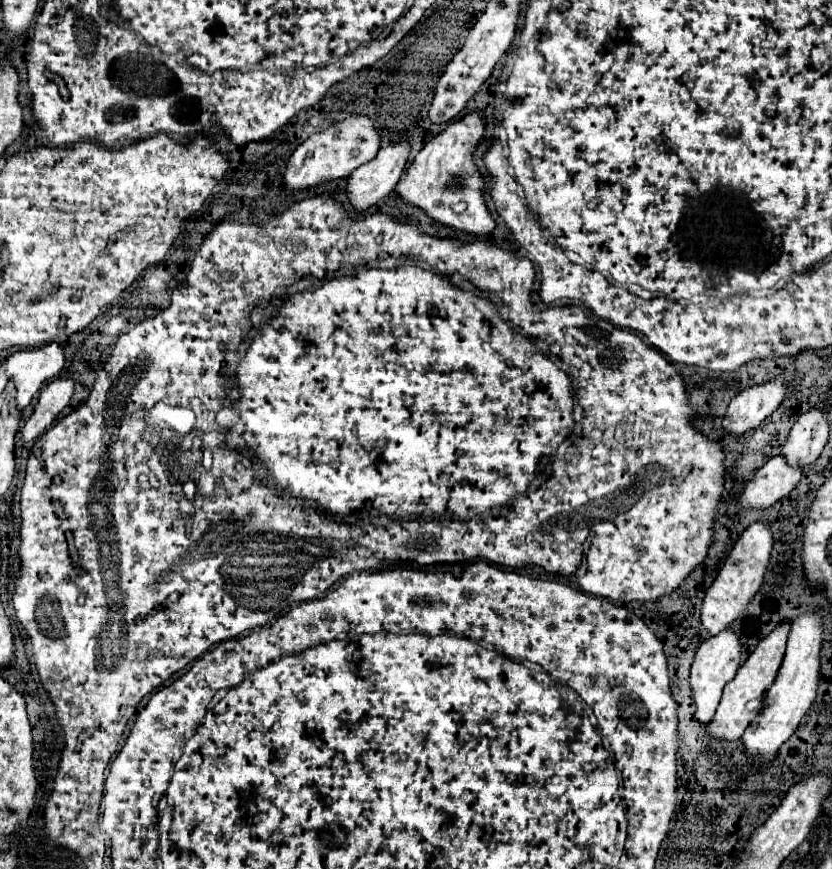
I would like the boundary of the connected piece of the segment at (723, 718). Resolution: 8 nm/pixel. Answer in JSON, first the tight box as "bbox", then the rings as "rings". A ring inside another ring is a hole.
{"bbox":[707,622,789,740],"rings":[[[781,622],[769,636],[761,638],[757,648],[749,654],[745,664],[737,670],[737,676],[725,686],[719,708],[717,708],[713,720],[711,720],[709,728],[707,728],[709,736],[723,738],[723,740],[737,740],[737,738],[743,736],[749,722],[755,718],[755,714],[759,714],[763,696],[765,696],[765,692],[769,690],[769,686],[773,684],[773,680],[777,676],[777,670],[779,670],[781,660],[785,656],[787,634],[789,634],[789,622]]]}

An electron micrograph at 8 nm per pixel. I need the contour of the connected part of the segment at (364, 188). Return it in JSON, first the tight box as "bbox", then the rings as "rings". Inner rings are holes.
{"bbox":[347,140,411,210],"rings":[[[401,140],[381,148],[369,164],[363,164],[359,170],[353,170],[347,184],[349,202],[357,210],[365,210],[377,204],[389,192],[393,192],[405,170],[409,152],[411,144],[407,140]]]}

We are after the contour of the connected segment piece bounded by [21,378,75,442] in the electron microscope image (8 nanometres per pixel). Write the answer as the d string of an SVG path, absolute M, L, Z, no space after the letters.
M55 378L41 390L35 412L31 414L31 418L25 422L21 430L23 442L35 440L41 432L45 432L55 422L61 410L69 404L73 396L73 388L75 382L71 378Z

